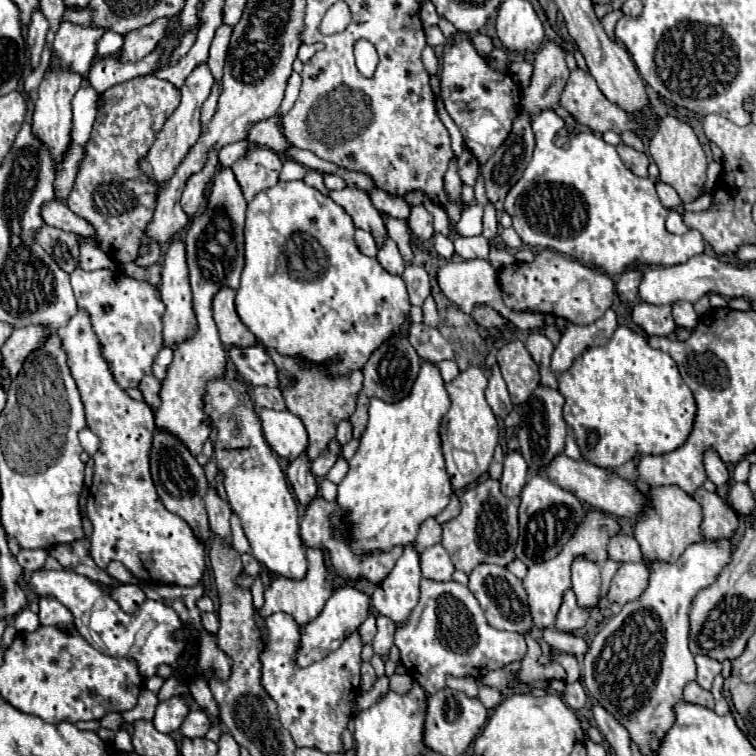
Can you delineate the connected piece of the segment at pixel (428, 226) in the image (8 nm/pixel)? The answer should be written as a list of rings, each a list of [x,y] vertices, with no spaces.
[[[414,205],[412,213],[408,217],[408,227],[410,233],[418,239],[418,241],[428,241],[434,235],[432,229],[432,215],[422,207],[422,205]]]

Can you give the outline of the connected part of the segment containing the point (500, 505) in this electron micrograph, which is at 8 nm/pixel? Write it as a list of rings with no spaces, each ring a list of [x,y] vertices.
[[[490,477],[464,489],[464,493],[460,495],[460,515],[442,525],[442,545],[450,553],[454,567],[468,575],[480,563],[494,563],[506,567],[510,561],[514,561],[514,547],[518,539],[518,505],[520,499],[504,497],[500,493],[500,483]]]

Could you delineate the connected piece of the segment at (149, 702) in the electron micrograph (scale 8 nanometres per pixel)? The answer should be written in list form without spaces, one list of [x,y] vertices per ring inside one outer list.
[[[144,689],[144,691],[140,693],[138,705],[136,705],[134,709],[130,709],[130,711],[124,711],[122,717],[124,717],[126,723],[136,723],[136,721],[140,721],[140,719],[150,721],[150,719],[154,717],[154,709],[156,709],[156,705],[158,705],[156,695],[150,693],[148,689]]]

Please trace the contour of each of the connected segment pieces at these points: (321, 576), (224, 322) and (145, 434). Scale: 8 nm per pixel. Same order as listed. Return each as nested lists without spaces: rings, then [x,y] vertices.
[[[306,547],[306,559],[308,559],[308,571],[306,571],[304,579],[296,581],[296,579],[288,579],[288,577],[276,577],[272,581],[272,585],[264,591],[266,601],[260,611],[264,617],[268,617],[276,611],[284,611],[284,613],[292,615],[298,625],[304,625],[304,623],[312,621],[314,617],[318,617],[318,613],[324,609],[324,603],[332,595],[332,587],[328,585],[328,579],[326,579],[328,569],[326,569],[322,551],[314,549],[314,547]]]
[[[222,287],[212,301],[214,321],[216,321],[216,327],[220,331],[220,341],[224,345],[250,347],[252,343],[256,343],[256,337],[240,321],[238,313],[234,309],[234,297],[236,297],[236,291],[232,291],[230,287]]]
[[[78,309],[78,313],[70,319],[70,323],[58,329],[58,335],[64,339],[64,351],[68,355],[68,367],[82,395],[86,423],[92,433],[98,435],[100,447],[92,455],[94,459],[94,479],[90,487],[90,521],[92,521],[92,559],[98,567],[108,567],[110,561],[120,561],[140,583],[144,585],[196,585],[206,567],[206,549],[200,543],[188,523],[184,523],[178,515],[170,513],[160,497],[156,495],[152,477],[150,477],[150,449],[152,449],[152,433],[154,433],[154,413],[146,403],[138,403],[130,399],[112,379],[108,371],[108,363],[104,363],[100,343],[90,327],[88,315]]]

